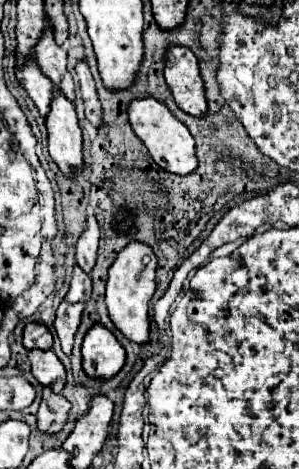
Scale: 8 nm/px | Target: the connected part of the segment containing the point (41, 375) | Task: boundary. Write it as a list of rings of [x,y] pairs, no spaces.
[[[32,349],[28,359],[30,359],[30,365],[32,365],[34,377],[42,385],[52,387],[54,393],[60,393],[64,383],[66,383],[66,371],[64,371],[64,365],[60,363],[60,359],[56,357],[56,353],[52,349],[50,351]]]

